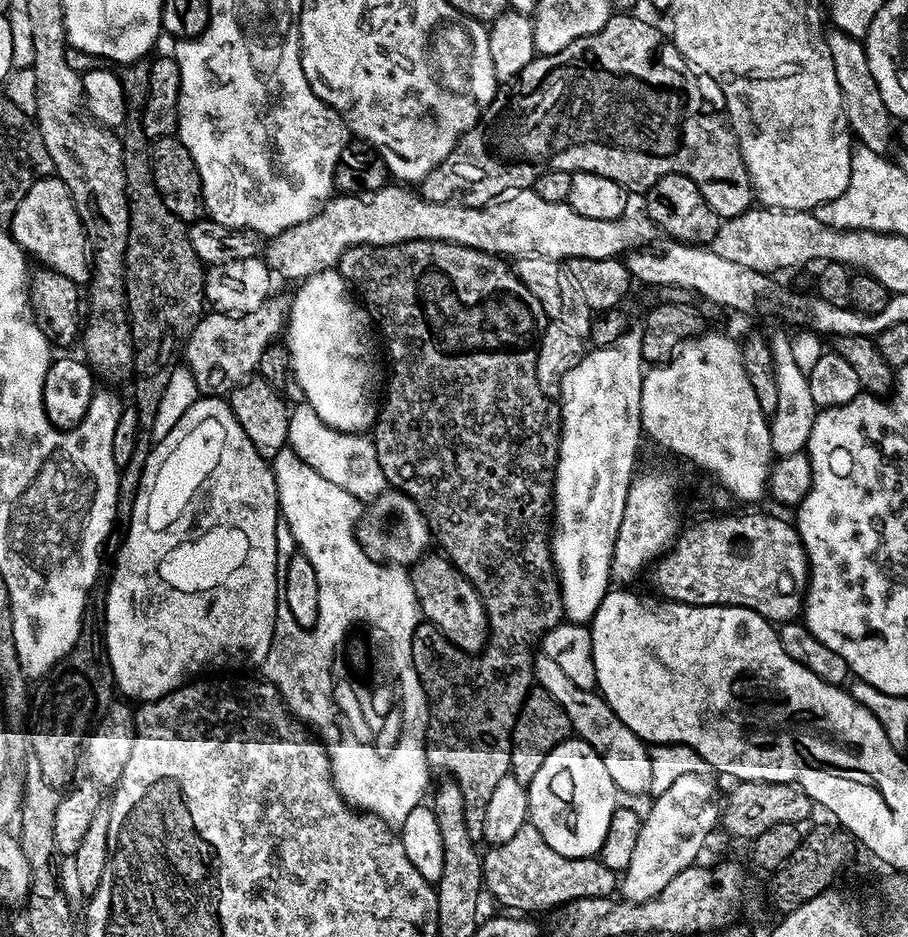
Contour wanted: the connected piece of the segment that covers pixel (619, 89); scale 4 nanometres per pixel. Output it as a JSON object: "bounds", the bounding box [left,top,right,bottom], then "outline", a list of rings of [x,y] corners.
{"bounds":[418,14,754,220],"outline":[[[638,14],[609,15],[606,26],[602,26],[602,30],[570,42],[570,46],[566,46],[566,50],[549,56],[539,54],[533,56],[532,61],[517,76],[513,76],[511,80],[507,81],[505,88],[508,89],[505,92],[504,89],[497,91],[496,97],[493,98],[486,113],[487,119],[479,127],[471,128],[469,132],[465,132],[455,150],[441,164],[434,166],[434,170],[430,170],[430,174],[426,174],[424,179],[419,181],[418,191],[420,195],[425,196],[430,202],[438,202],[439,204],[459,202],[471,208],[480,208],[484,204],[490,204],[501,199],[513,190],[531,189],[535,185],[536,179],[543,172],[550,170],[602,174],[602,178],[610,178],[610,182],[618,182],[618,186],[622,186],[630,194],[647,193],[648,188],[654,186],[654,182],[658,182],[658,178],[666,178],[666,174],[686,174],[699,188],[702,188],[702,198],[706,198],[706,202],[710,202],[712,209],[724,220],[747,212],[754,204],[752,179],[746,170],[746,162],[742,158],[740,143],[736,141],[735,130],[721,113],[720,117],[714,109],[708,108],[707,102],[704,101],[704,92],[700,89],[699,82],[701,83],[701,81],[698,79],[697,73],[684,59],[684,55],[676,49],[671,39],[665,33],[663,36],[650,21],[643,20],[642,17],[636,15]]]}

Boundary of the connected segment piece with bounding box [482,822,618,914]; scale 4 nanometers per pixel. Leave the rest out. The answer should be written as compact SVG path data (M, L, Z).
M530 822L524 824L522 830L518 830L518 834L514 834L514 838L489 847L487 851L482 856L484 888L487 895L489 892L498 903L508 907L505 909L515 910L520 914L536 914L532 912L540 912L543 908L552 908L555 904L557 906L571 904L578 898L612 896L618 888L617 873L611 872L602 861L598 858L566 858L562 854L558 854L558 850L550 850L550 846L546 846L546 838L542 838L542 834L538 834L538 830Z

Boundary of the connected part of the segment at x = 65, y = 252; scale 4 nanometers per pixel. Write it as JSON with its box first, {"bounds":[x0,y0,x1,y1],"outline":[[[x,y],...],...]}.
{"bounds":[10,174,90,286],"outline":[[[55,174],[42,178],[30,186],[26,198],[18,202],[18,210],[14,210],[10,221],[12,239],[16,241],[19,248],[24,249],[29,257],[37,256],[41,265],[53,268],[66,278],[76,281],[77,285],[84,286],[89,283],[90,275],[90,243],[84,230],[78,210],[75,209],[74,198],[70,190]]]}

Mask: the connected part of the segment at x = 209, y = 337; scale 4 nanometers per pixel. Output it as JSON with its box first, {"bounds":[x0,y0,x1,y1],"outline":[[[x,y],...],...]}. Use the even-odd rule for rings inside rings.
{"bounds":[182,298,290,396],"outline":[[[269,298],[258,310],[243,314],[209,311],[200,317],[182,348],[183,363],[192,372],[197,389],[206,396],[220,396],[244,383],[259,369],[262,354],[285,331],[290,308],[275,298]]]}

